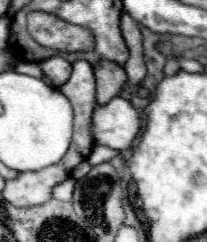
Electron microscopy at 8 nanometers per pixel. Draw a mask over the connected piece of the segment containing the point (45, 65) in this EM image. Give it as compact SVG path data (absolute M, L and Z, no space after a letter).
M55 55L55 57L49 57L49 61L41 61L39 63L41 69L43 69L43 75L55 85L55 87L61 87L63 83L67 83L67 79L71 77L71 63L65 61L63 57Z

